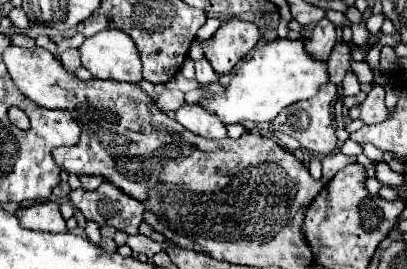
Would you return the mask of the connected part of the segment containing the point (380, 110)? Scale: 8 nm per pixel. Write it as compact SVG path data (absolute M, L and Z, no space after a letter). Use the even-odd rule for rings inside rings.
M375 84L373 90L367 94L367 98L361 104L361 122L363 124L379 124L387 120L387 106L385 106L385 90L383 86Z

